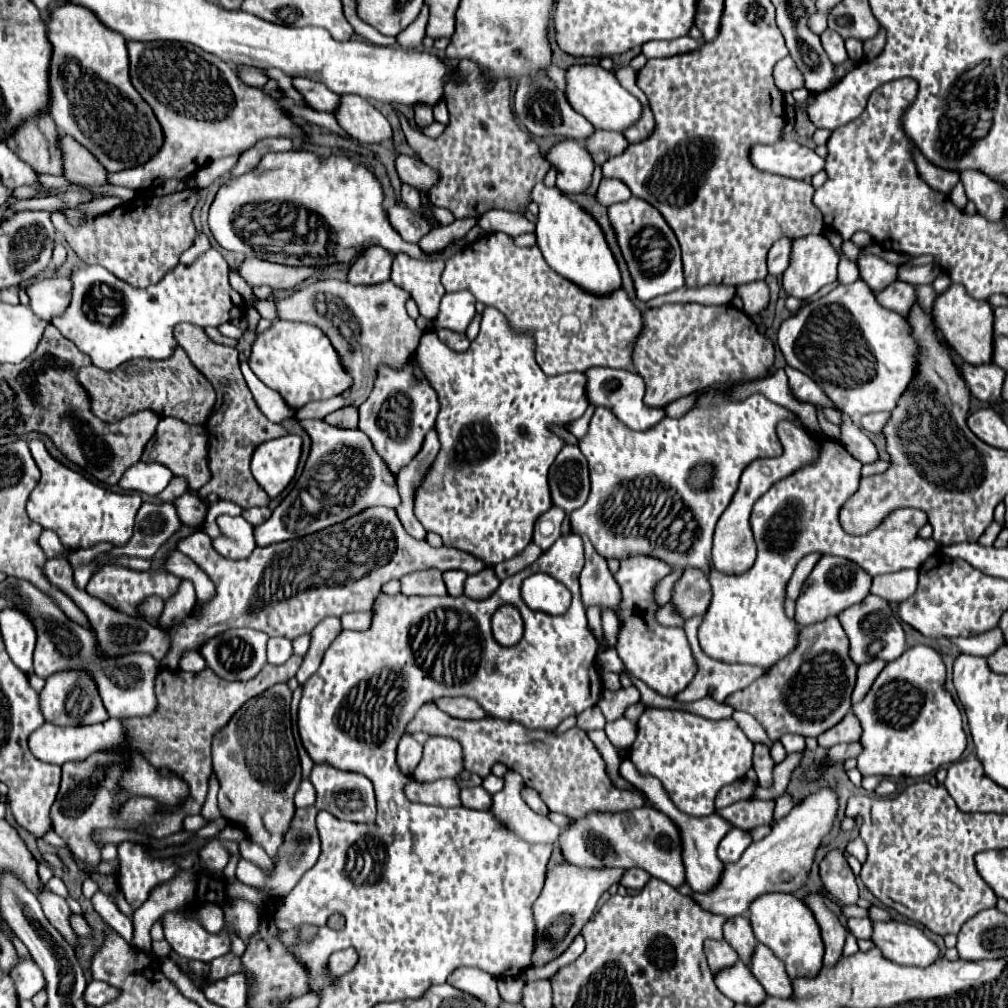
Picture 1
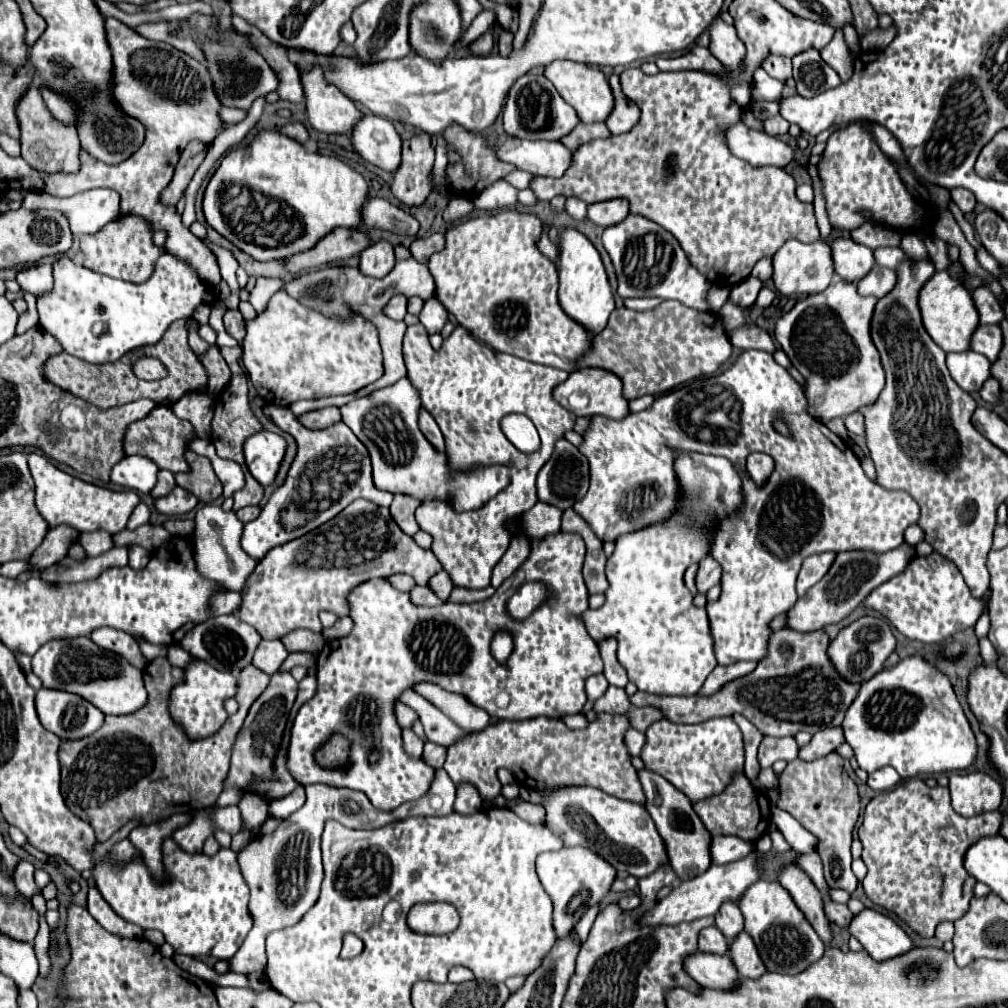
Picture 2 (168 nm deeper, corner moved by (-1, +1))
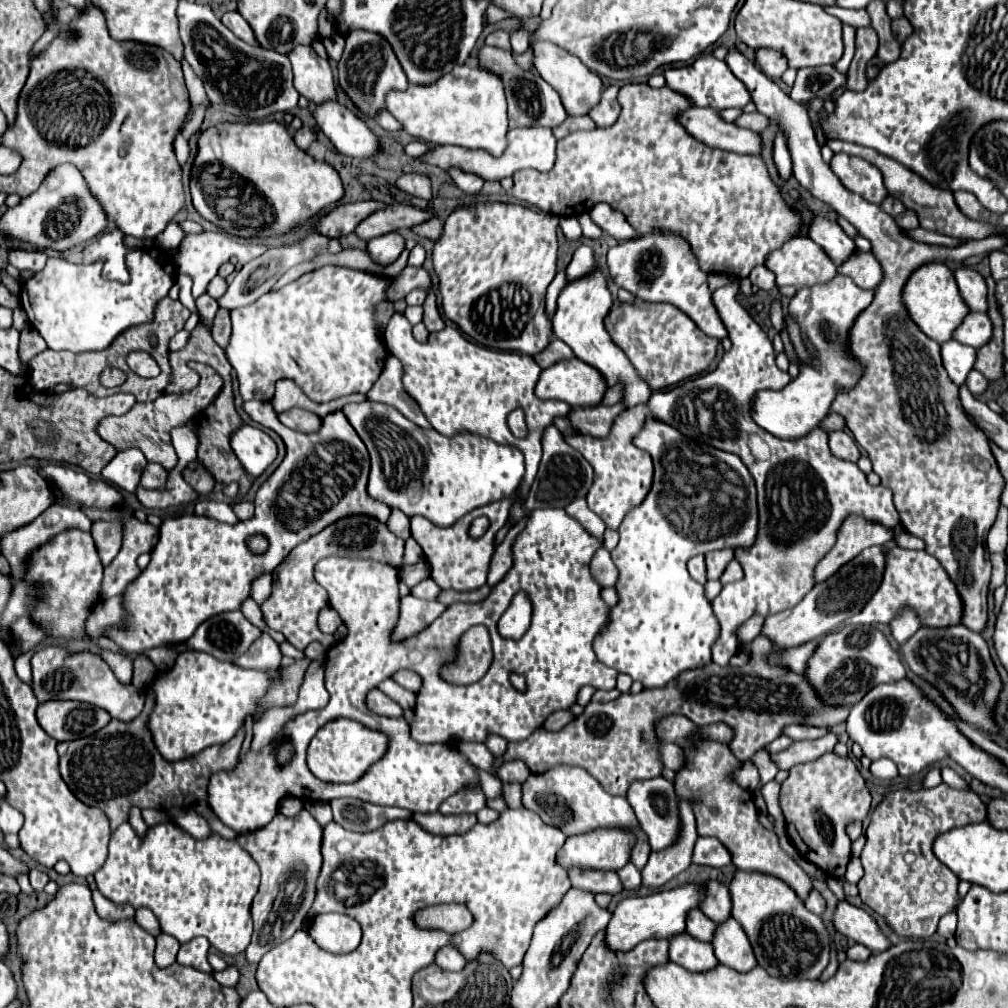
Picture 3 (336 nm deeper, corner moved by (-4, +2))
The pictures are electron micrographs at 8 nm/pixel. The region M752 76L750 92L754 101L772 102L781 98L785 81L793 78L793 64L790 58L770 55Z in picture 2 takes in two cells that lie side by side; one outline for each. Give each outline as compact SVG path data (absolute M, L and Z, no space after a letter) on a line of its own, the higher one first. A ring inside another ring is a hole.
M770 55L763 60L761 67L776 80L784 82L793 78L793 64L790 58Z
M761 66L752 76L750 92L754 101L772 102L781 98L784 82L772 78Z

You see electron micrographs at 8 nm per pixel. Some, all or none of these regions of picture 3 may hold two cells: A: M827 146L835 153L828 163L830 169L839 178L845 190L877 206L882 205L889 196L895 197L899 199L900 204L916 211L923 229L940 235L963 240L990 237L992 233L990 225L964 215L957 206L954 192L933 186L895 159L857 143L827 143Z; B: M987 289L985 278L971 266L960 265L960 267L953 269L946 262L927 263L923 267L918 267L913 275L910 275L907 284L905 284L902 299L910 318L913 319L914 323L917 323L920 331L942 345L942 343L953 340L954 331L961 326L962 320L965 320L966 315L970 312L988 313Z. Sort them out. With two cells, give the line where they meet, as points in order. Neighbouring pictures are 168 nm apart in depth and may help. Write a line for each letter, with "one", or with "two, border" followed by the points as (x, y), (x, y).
A: two, border (835, 154), (845, 151), (868, 160), (880, 171), (884, 187), (890, 195)
B: two, border (954, 269), (953, 278), (956, 282), (957, 290), (970, 311)

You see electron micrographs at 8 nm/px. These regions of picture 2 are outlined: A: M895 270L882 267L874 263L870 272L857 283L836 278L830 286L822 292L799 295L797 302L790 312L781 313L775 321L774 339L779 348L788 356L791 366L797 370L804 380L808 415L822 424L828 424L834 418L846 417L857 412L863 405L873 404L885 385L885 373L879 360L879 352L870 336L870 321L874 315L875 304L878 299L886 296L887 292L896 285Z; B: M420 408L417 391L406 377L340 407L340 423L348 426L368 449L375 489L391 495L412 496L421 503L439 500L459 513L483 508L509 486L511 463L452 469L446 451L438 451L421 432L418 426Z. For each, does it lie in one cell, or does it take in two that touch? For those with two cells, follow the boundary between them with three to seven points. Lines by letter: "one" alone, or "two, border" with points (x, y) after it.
A: two, border (856, 283), (856, 290), (861, 295), (873, 295), (877, 299)
B: one

